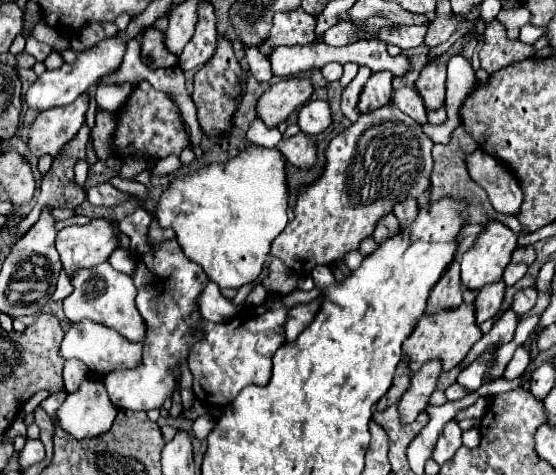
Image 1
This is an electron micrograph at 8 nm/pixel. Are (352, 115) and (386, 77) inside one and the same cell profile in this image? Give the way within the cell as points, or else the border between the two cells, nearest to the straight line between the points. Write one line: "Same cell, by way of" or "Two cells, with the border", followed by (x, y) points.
Two cells, with the border (361, 114), (358, 110), (358, 102), (368, 78), (373, 73)

